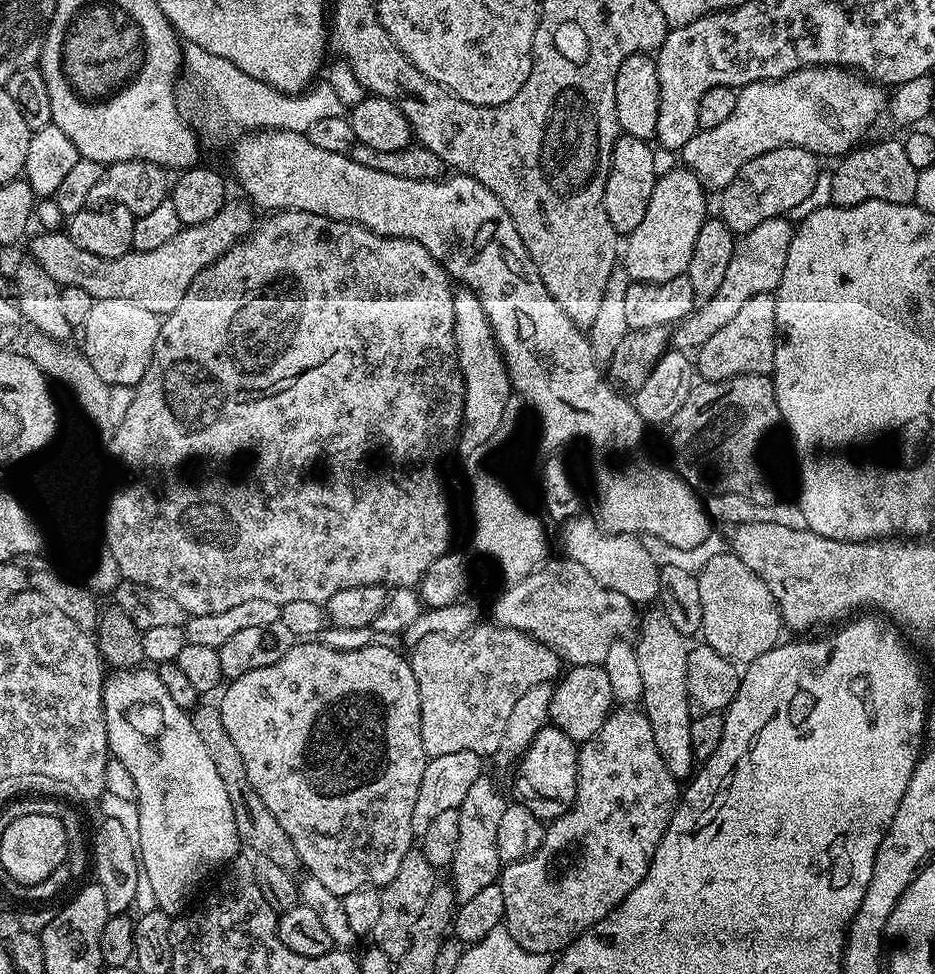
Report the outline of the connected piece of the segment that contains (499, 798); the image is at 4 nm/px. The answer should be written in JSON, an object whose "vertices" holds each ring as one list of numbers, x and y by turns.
{"vertices":[[481,774,470,786,469,793,458,809,458,846,454,850,454,858,450,865,452,872,452,888,456,891,457,901,463,902,478,894,483,887,497,883,502,871,502,861,498,854,498,822,502,822,502,814,506,807,506,799,496,789,494,781,488,774]]}

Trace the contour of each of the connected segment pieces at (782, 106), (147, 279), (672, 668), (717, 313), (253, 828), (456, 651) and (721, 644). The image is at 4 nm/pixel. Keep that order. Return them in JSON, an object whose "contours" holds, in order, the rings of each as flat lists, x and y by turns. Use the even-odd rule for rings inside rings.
{"contours":[[[813,66,811,68,799,68,796,72,792,72,788,76,783,76,777,80,756,80,752,84,746,84,743,88,737,91,736,97,738,103,734,105,734,111,730,114,730,118,726,118,726,122,721,122,719,126,714,126,707,130,701,130,696,133,694,138,690,138,690,142,686,142,686,146,682,149,684,156,683,163,691,168,705,185,713,184,716,190,722,190,728,183,733,180,738,174,738,170,742,170,742,166,746,166,746,162,750,162,750,158,758,158,758,154,766,154,775,148,804,148,807,152,815,152,817,157,825,158,824,156,836,156,835,158,843,157,845,154,852,151,865,139,864,135,872,128,872,123,880,116,880,111,885,111,886,96,884,100,885,89,879,83,873,82,863,75,857,74,855,71,839,66]],[[229,199,210,218,210,222,189,224,181,227,170,242,158,246,158,250,135,250,122,254,122,258,98,258,98,254,90,254,82,250,82,246,75,244,63,231,44,232,40,236,39,261,46,274,54,278,61,286,84,287,95,301,102,299,129,299,138,306,145,307,157,314,173,312,184,295,191,288,194,278,202,270,211,266,228,249,240,243,253,231,251,203,243,199]],[[652,606,648,613,638,620,634,647,638,658,638,667,642,673,642,711,654,730,654,742,658,742,658,752,666,762,670,774,677,782,684,782,693,775,694,761,690,736,690,722,694,715,692,701,688,699,686,686,686,658,689,645,686,638,670,626,664,609]],[[775,216,762,222,762,226,754,226,754,230,743,233,739,237,719,292,692,315,675,325,670,336,673,349,687,354,700,349,706,342,710,342,713,334,718,334,722,326,728,325,738,315,738,310,742,310,742,306,750,302,750,298,763,292,775,293,780,287,780,279,786,270,786,256,790,254,794,235,794,224,788,220,791,219]],[[207,702,201,703,191,713,194,730,198,730,198,738,202,738,202,746,210,750,210,758,214,758,214,766,218,766,218,778,222,778,222,786,226,786,226,798,230,798,230,806,234,810,236,833,240,836,240,843,246,849,253,848,256,856,270,858,277,866,289,870,301,867,298,850,290,842,290,836,282,826,278,826,278,818,266,810,266,802,258,798,258,790,250,786,250,778,246,774,246,762,242,762,242,754,238,754,238,746,234,746,234,738,226,734,226,726,222,726,219,707,212,708]],[[495,622,477,623,472,631,465,636,443,636,442,634,426,634,426,638,422,638,417,644,411,645,410,663,414,670,414,678,418,682,418,698,420,699,420,717,422,718,422,746,426,750,426,754,431,758,433,756,441,756,442,754,454,754,458,750,470,750,474,754,478,754,482,758,488,758,488,755,499,753,502,746,502,734,506,734,506,722,510,719,510,714,514,711,514,706,518,703,518,698,522,698,522,694,526,694,526,690,530,690,539,684,552,684,553,681,561,675,562,658,549,648,547,644,539,644,537,640,519,632,516,628,501,628]],[[725,550,711,558,699,571,698,594,702,594,703,643,718,650,722,658,747,666,781,643,782,621,770,586,731,551]]]}

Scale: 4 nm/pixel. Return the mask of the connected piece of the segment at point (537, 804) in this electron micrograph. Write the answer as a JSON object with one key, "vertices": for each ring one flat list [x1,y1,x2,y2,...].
{"vertices":[[546,726,530,742,519,761,520,777,516,788,524,792,522,803,527,806,539,820,551,822,557,820,563,812,571,808,576,797,576,761,578,759,577,741,571,740,562,730]]}

